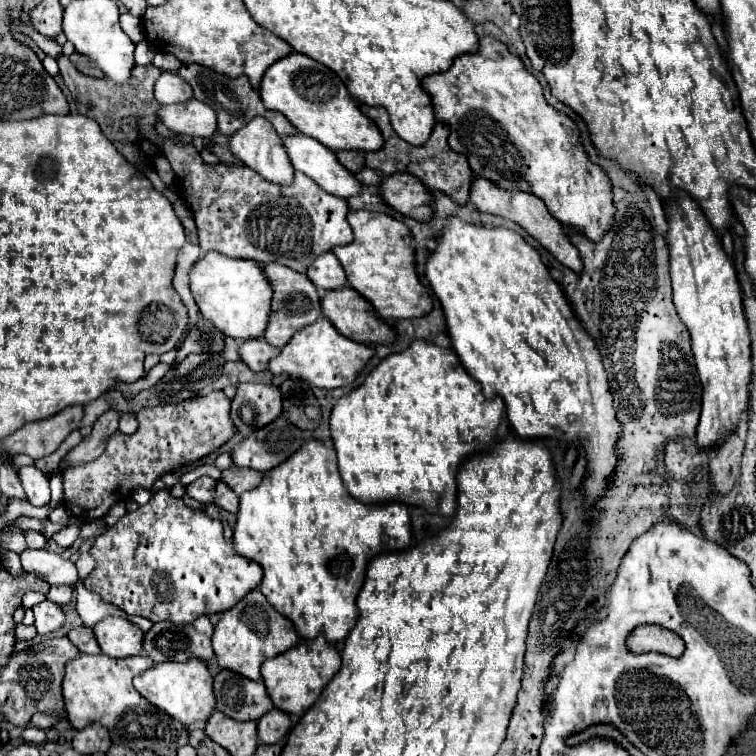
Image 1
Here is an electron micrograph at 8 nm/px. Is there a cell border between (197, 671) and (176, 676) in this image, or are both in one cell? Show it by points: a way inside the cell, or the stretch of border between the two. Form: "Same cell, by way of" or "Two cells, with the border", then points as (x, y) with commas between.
Same cell, by way of (195, 671), (187, 676)

